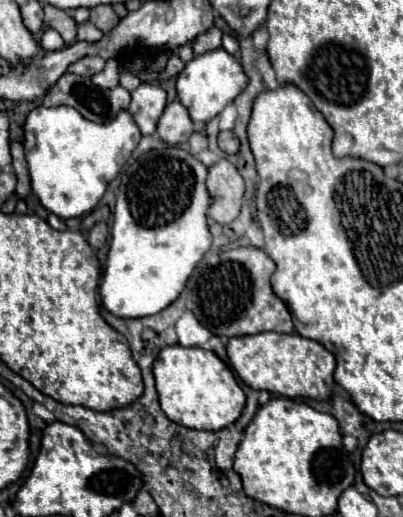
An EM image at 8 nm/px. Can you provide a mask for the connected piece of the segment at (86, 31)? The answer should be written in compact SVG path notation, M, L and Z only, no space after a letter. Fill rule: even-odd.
M90 21L78 25L78 39L80 39L80 41L90 41L90 43L92 43L92 41L98 41L102 35L104 35L104 33L102 33L96 25L92 25Z

